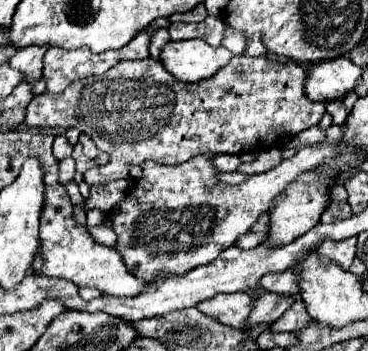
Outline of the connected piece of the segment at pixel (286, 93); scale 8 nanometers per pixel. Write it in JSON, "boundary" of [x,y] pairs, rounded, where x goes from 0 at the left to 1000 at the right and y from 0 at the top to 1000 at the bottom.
{"boundary":[[[633,160],[628,177],[595,199],[595,211],[579,211],[552,234],[497,239],[443,199],[427,171],[334,171],[291,199],[291,211],[198,234],[166,274],[95,274],[73,302],[68,353],[209,365],[236,382],[264,422],[291,433],[302,450],[291,473],[269,479],[269,496],[231,496],[231,519],[280,524],[345,507],[356,473],[399,456],[481,473],[541,439],[595,439],[584,427],[628,427],[606,439],[660,439],[688,427],[688,410],[693,427],[731,427],[736,416],[753,416],[774,387],[785,393],[856,359],[889,319],[878,291],[851,291],[829,274],[829,222],[829,194],[796,171],[747,177],[715,160]]]}

